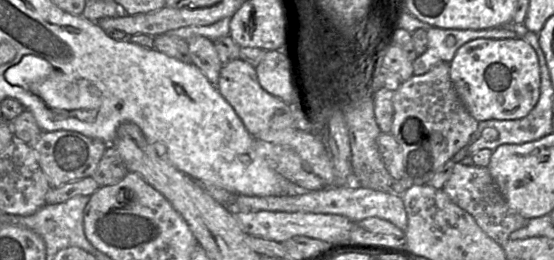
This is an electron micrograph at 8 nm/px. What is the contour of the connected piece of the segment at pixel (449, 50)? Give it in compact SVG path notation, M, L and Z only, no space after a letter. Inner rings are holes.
M431 27L427 30L428 47L413 61L415 76L423 75L438 63L451 63L457 50L465 43L479 39L514 39L517 34L503 28L457 30Z

